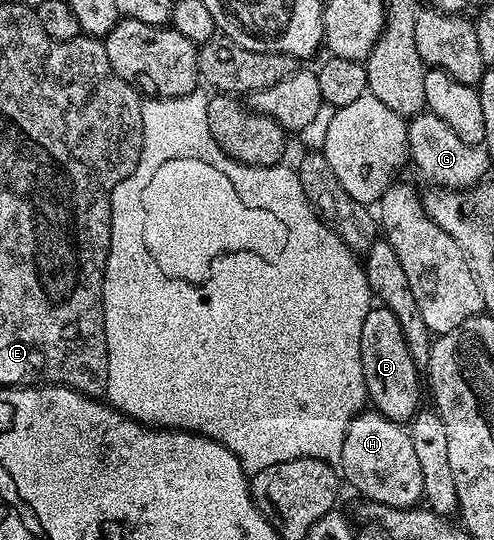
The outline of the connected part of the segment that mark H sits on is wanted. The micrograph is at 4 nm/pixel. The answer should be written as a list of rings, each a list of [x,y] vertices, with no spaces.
[[[373,407],[355,413],[348,423],[348,429],[344,435],[340,473],[345,484],[347,481],[356,492],[363,493],[366,501],[375,501],[397,509],[412,509],[423,500],[424,479],[420,475],[420,462],[416,460],[416,450],[412,448],[412,439],[407,426],[380,415]]]

